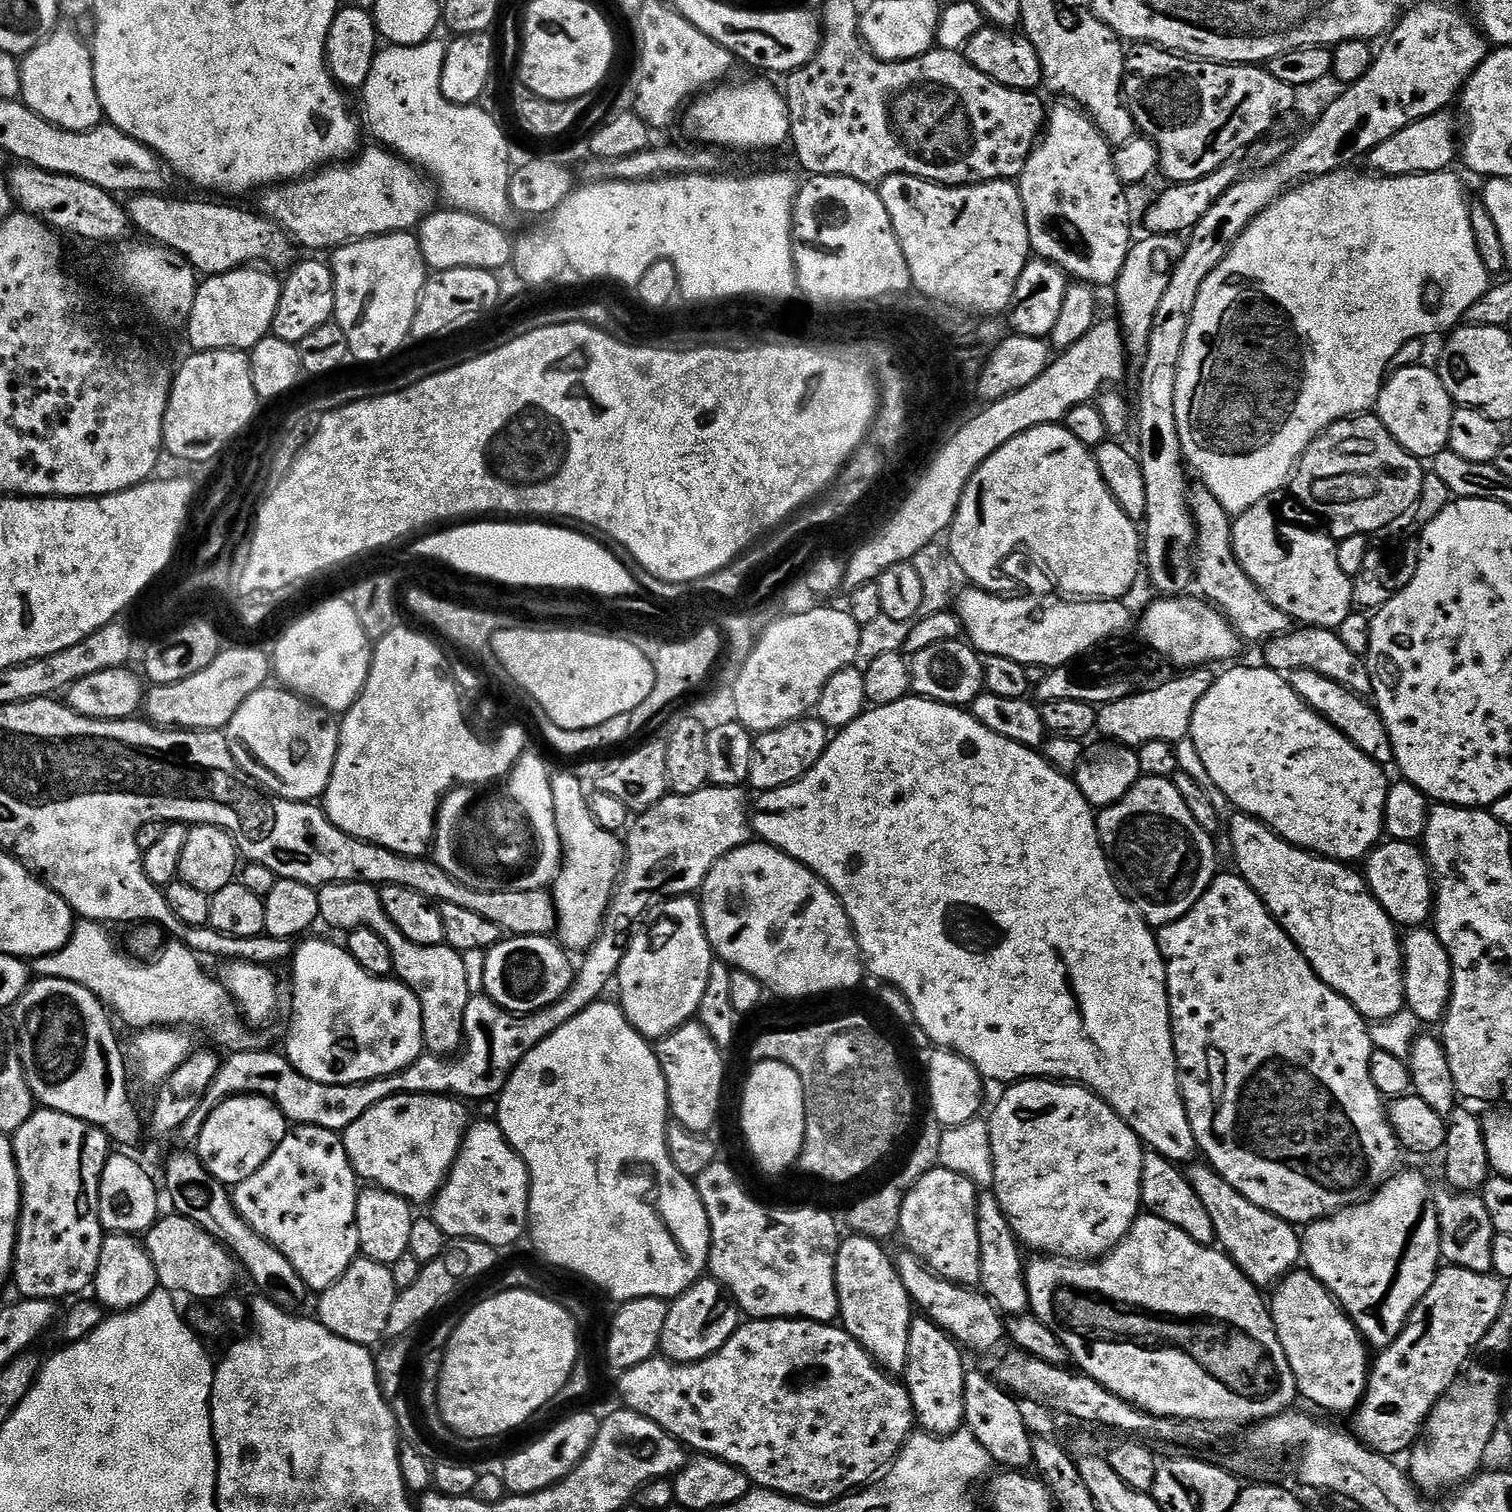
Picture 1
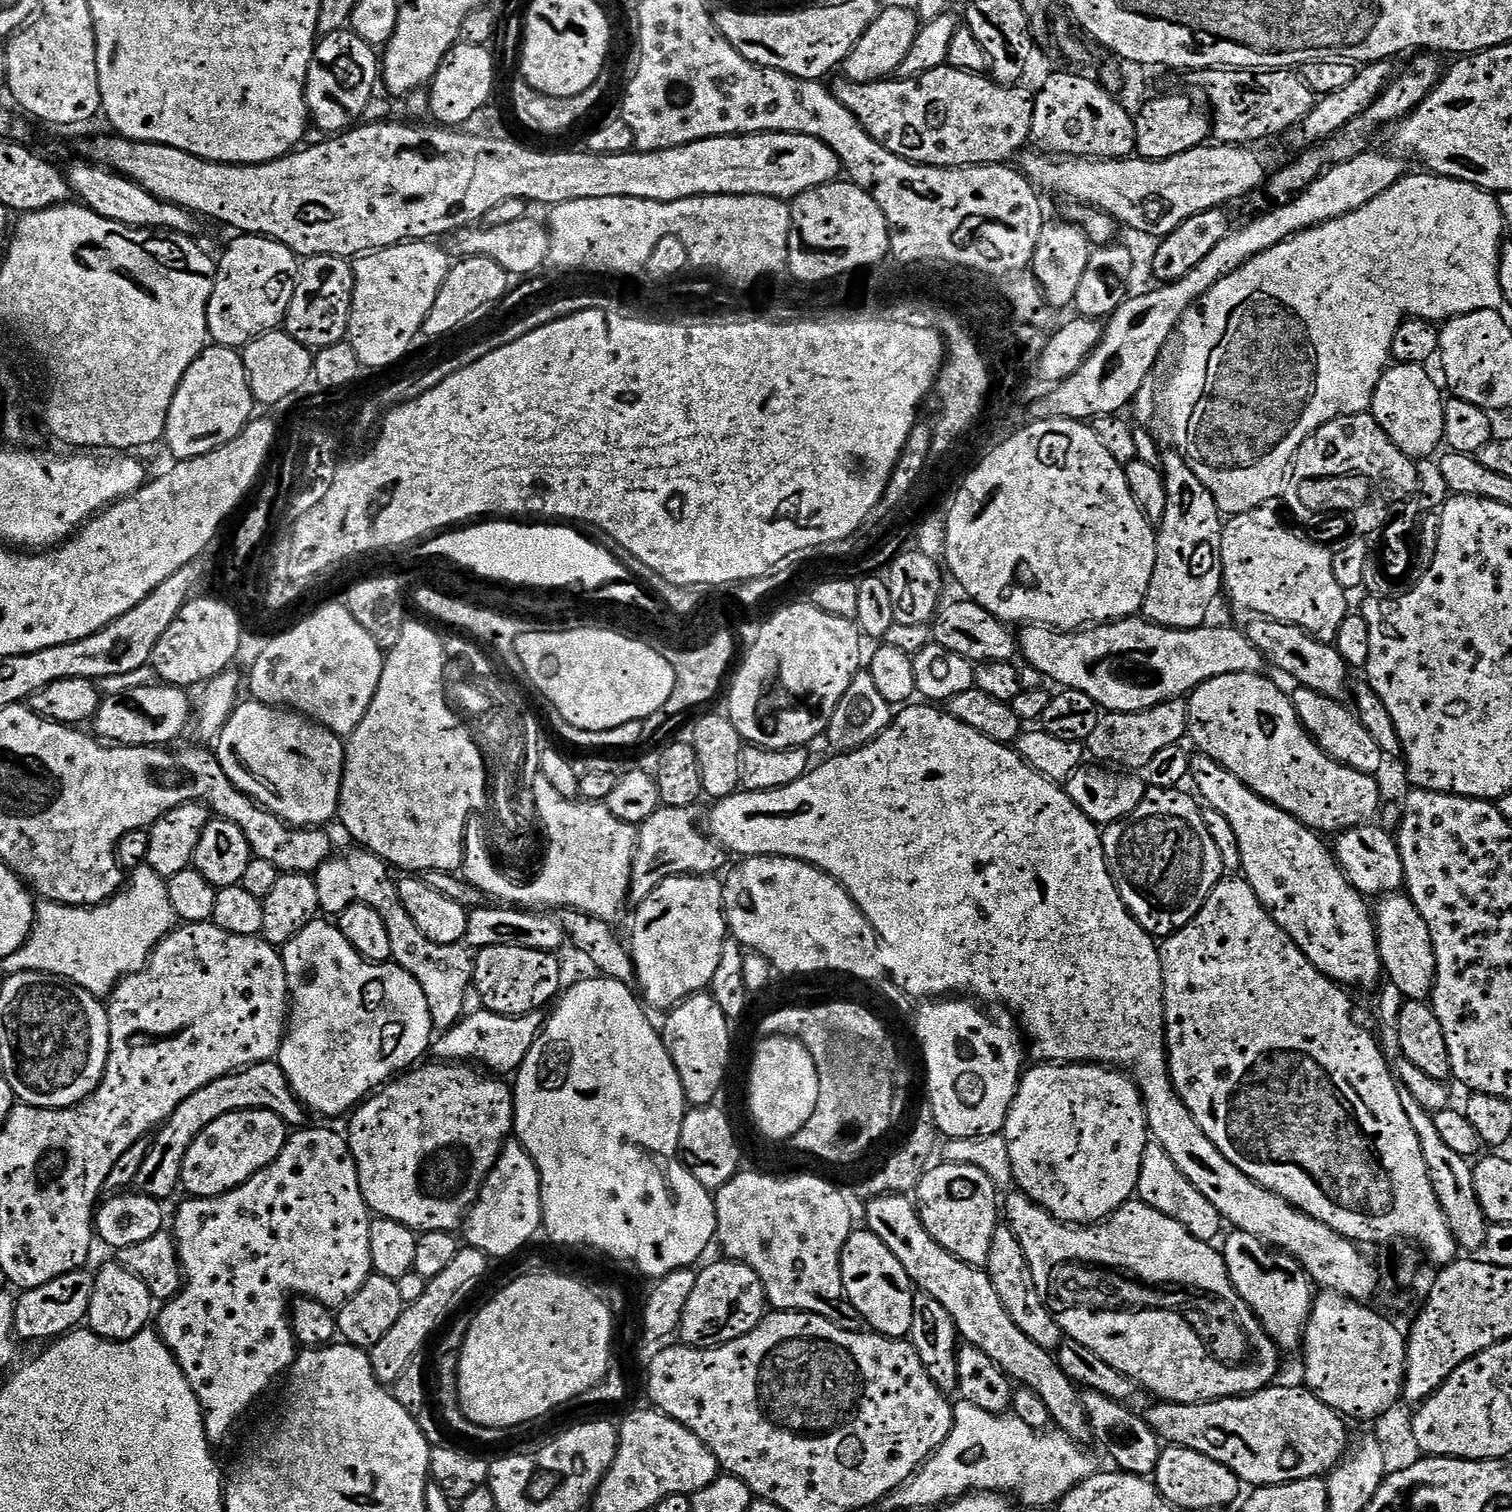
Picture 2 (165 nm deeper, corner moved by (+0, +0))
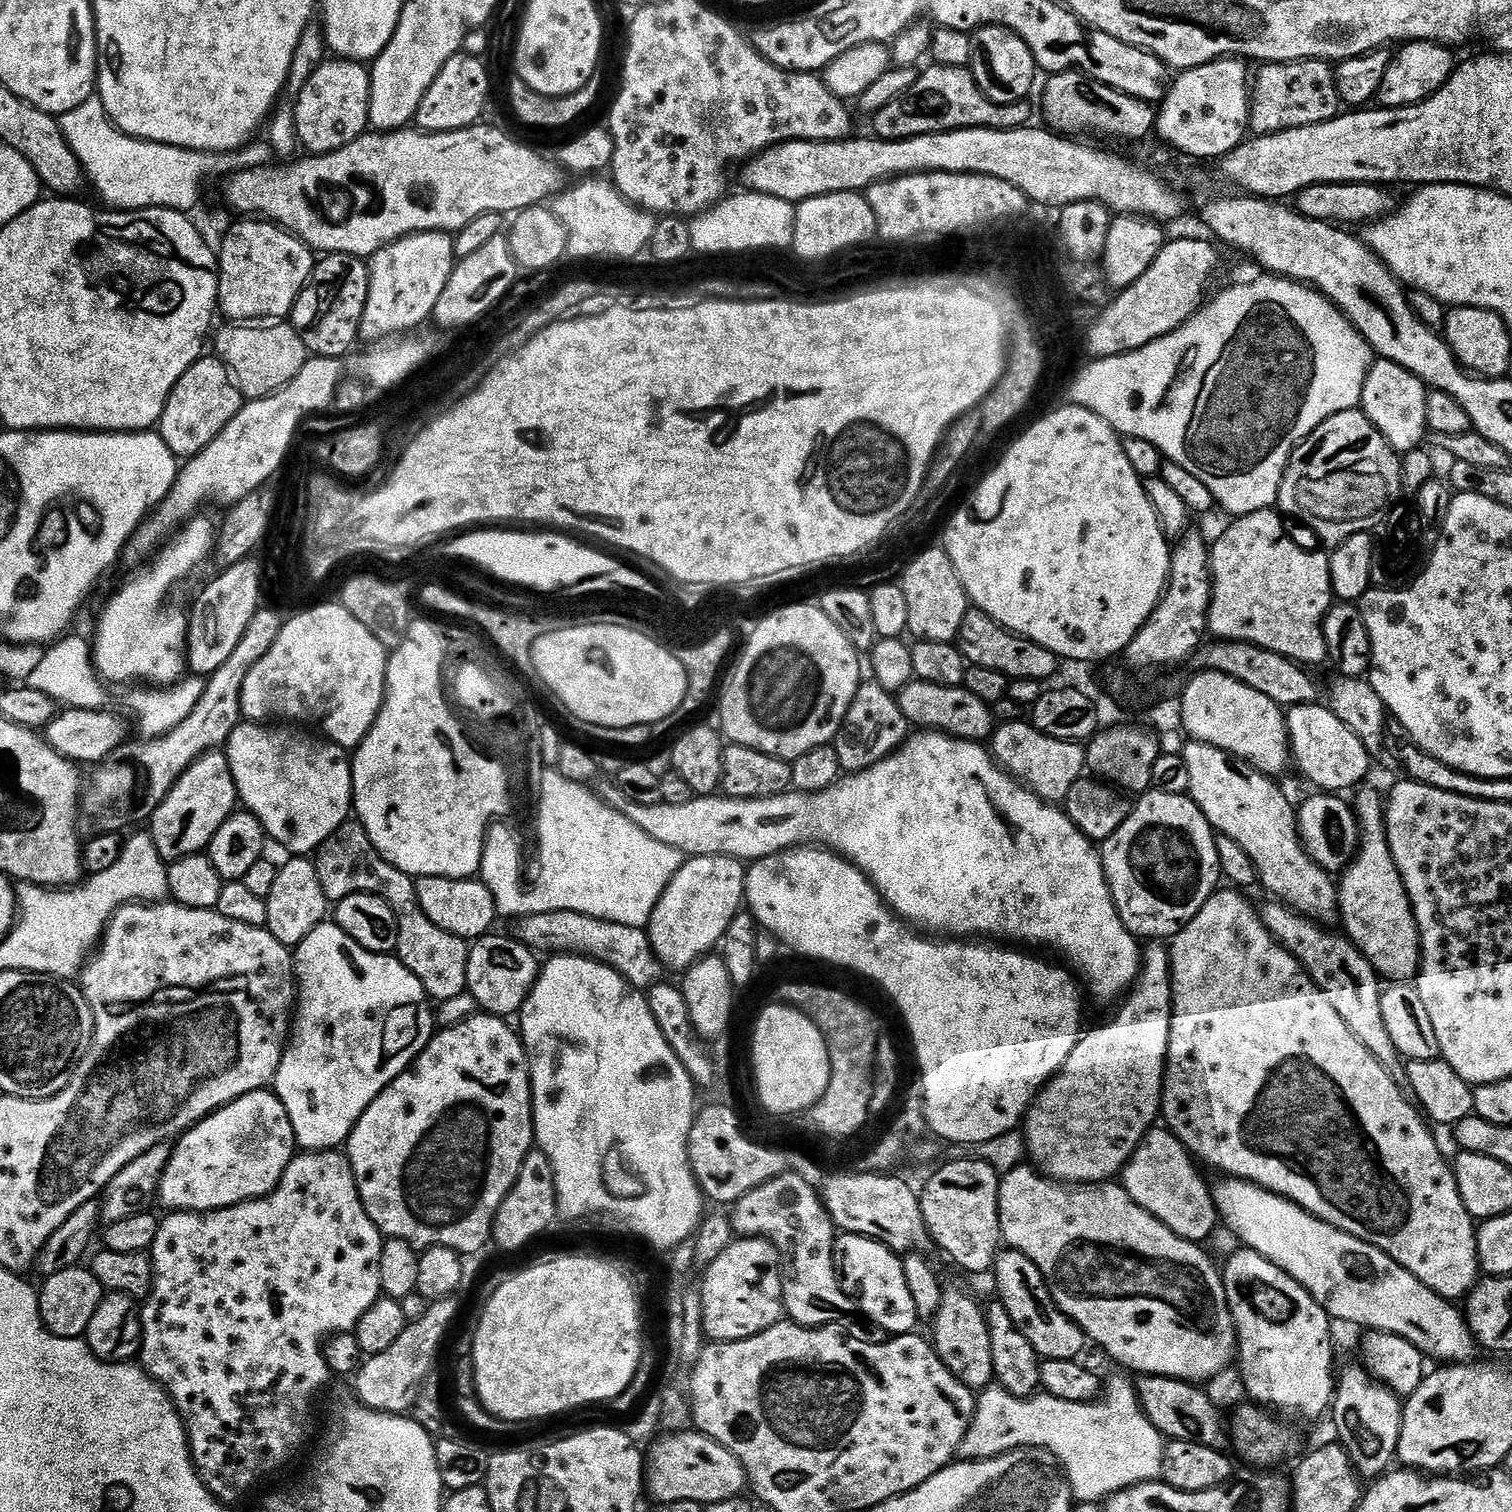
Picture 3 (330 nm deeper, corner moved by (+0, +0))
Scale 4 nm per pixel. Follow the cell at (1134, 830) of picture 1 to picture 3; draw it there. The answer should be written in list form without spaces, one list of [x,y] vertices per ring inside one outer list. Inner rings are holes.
[[[1149,790],[1139,797],[1137,804],[1131,805],[1128,817],[1122,822],[1122,826],[1118,826],[1118,830],[1114,830],[1114,834],[1110,834],[1110,838],[1103,841],[1102,847],[1099,849],[1100,861],[1104,867],[1104,877],[1110,886],[1110,894],[1116,903],[1116,909],[1120,911],[1120,917],[1126,927],[1137,938],[1149,936],[1147,939],[1152,942],[1164,942],[1169,938],[1179,934],[1198,914],[1198,910],[1202,910],[1202,906],[1206,906],[1206,902],[1217,891],[1218,885],[1221,883],[1222,873],[1220,871],[1220,863],[1218,862],[1218,850],[1216,849],[1217,833],[1212,827],[1212,823],[1206,818],[1206,814],[1202,814],[1202,810],[1194,803],[1191,796],[1187,794],[1180,795],[1178,793],[1164,793],[1155,790]]]

